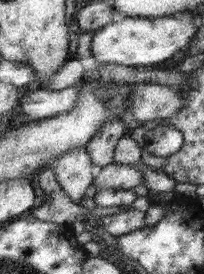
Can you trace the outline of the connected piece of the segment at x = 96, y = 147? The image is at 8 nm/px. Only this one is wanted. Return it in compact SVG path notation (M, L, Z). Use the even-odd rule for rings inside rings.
M115 118L107 122L106 127L100 128L95 139L87 145L87 150L98 170L114 164L114 150L118 140L129 131L129 122Z

